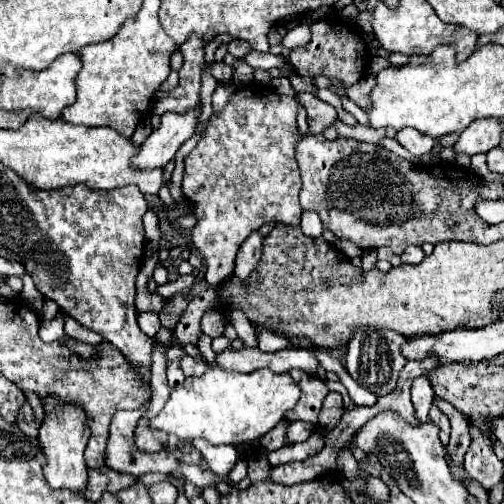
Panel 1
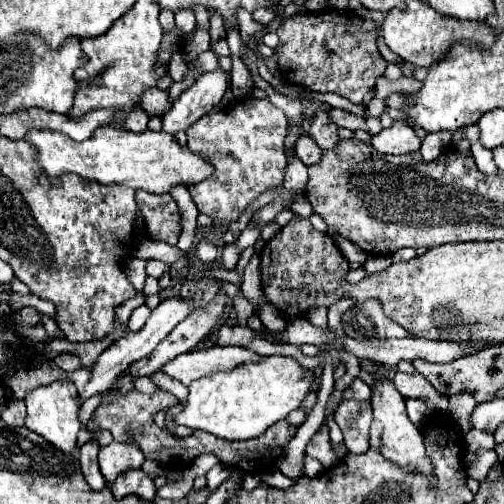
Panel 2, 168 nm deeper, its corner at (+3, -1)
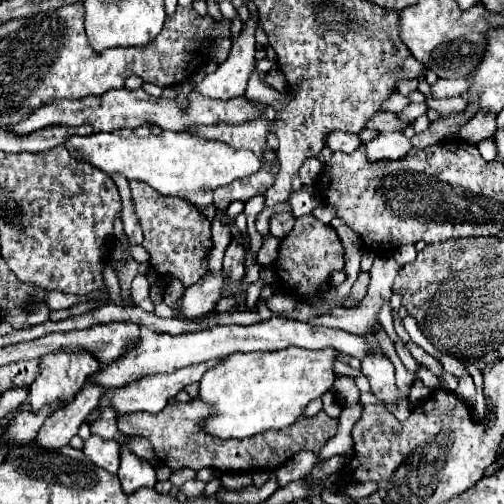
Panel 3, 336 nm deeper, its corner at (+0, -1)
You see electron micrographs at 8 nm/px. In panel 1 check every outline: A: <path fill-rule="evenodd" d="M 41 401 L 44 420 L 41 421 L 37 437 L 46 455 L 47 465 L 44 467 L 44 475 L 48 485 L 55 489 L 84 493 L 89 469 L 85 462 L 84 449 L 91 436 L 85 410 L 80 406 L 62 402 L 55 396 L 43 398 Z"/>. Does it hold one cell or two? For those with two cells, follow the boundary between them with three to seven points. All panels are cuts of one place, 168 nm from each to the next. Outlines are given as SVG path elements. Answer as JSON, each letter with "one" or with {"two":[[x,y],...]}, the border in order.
{"A":"one"}

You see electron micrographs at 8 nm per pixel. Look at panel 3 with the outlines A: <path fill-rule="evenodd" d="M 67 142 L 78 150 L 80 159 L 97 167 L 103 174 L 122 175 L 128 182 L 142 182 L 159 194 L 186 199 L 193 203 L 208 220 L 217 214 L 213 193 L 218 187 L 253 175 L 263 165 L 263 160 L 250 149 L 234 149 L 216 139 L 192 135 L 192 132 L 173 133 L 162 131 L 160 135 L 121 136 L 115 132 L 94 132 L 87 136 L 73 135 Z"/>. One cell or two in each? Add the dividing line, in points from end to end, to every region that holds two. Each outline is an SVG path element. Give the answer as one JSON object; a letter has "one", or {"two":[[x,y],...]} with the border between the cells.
{"A":"one"}

